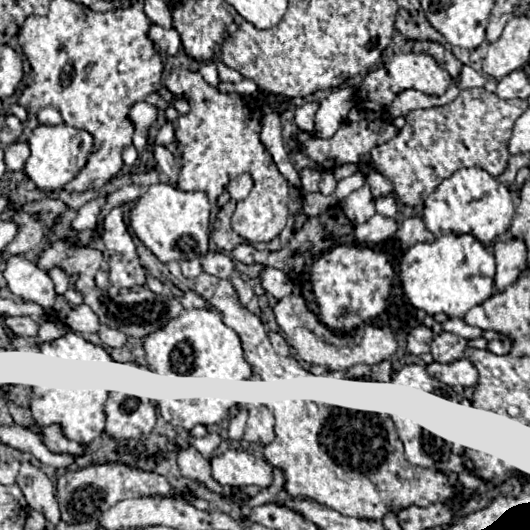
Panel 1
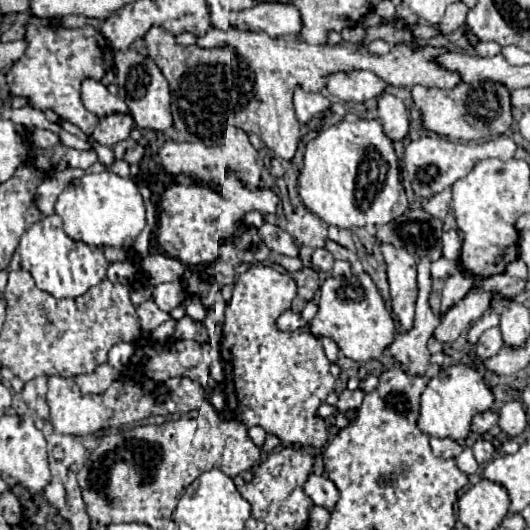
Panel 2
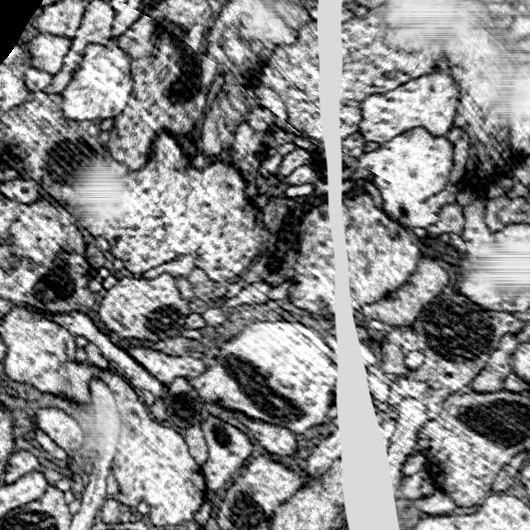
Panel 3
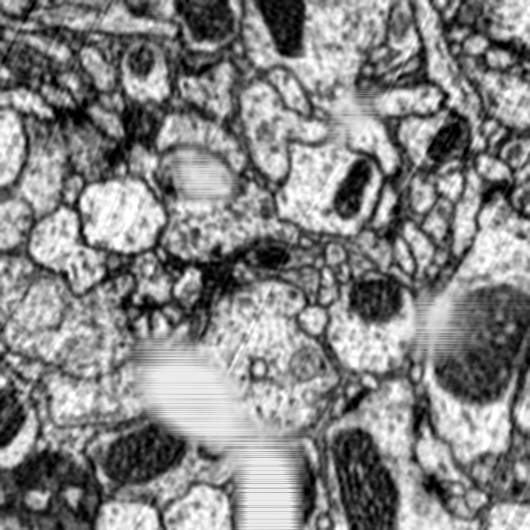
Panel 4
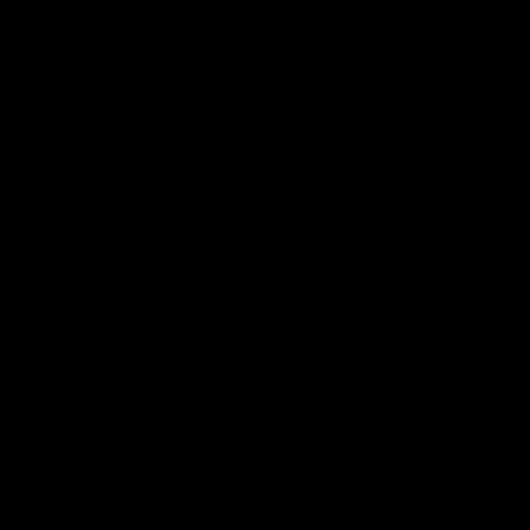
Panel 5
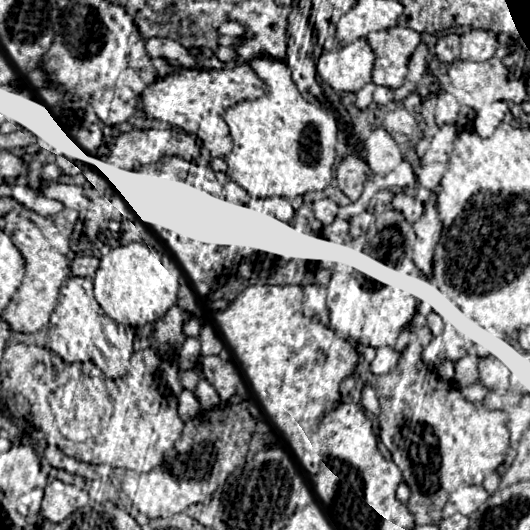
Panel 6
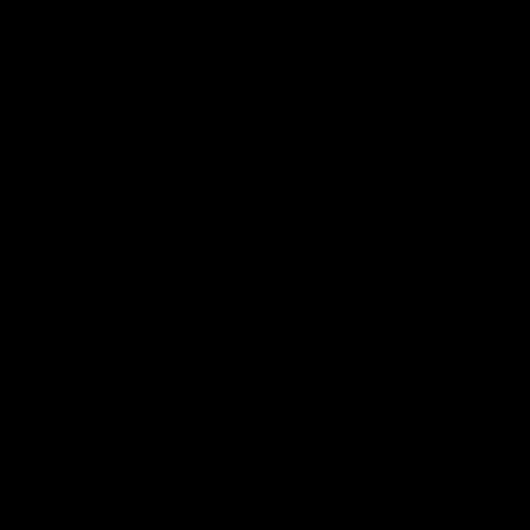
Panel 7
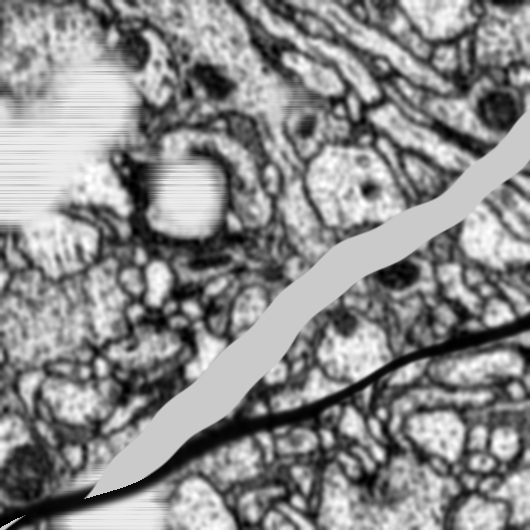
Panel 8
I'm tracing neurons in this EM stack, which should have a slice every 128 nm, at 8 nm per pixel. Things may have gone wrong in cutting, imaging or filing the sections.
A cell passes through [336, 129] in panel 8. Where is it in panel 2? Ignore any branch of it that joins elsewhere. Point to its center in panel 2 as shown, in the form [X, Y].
[307, 106]

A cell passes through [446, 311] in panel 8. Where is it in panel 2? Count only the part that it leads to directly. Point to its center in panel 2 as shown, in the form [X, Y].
[403, 287]

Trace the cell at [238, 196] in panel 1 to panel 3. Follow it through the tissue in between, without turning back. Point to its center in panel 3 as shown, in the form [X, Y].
[181, 266]

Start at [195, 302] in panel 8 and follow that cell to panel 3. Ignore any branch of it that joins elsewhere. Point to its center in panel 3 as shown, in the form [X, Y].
[272, 160]

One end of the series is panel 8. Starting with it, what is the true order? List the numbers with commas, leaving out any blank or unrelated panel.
8, 1, 2, 3, 4, 6

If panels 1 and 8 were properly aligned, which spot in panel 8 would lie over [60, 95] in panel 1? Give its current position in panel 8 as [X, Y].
[426, 485]

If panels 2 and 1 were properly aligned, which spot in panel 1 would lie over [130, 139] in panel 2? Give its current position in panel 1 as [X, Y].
[431, 352]

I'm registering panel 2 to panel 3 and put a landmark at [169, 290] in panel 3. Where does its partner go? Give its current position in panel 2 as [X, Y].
[329, 311]

